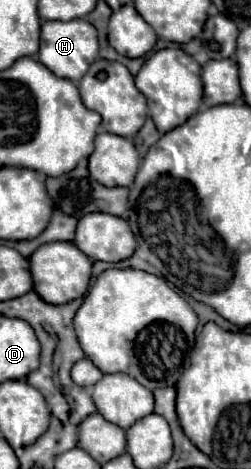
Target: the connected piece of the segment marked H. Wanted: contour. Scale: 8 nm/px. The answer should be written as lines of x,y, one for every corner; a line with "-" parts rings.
73,19
73,21
43,21
41,23
41,49
39,49
39,61
49,67
57,77
65,77
69,81
79,81
89,65
97,59
99,43
97,43
97,31
89,21

